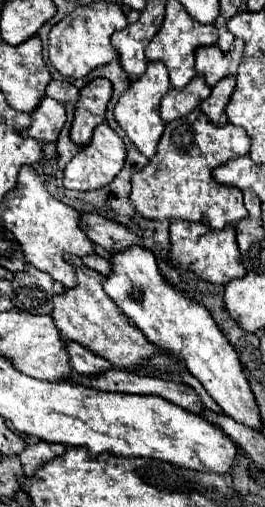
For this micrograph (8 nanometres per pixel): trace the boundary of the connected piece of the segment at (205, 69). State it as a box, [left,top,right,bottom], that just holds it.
[195,44,229,86]

